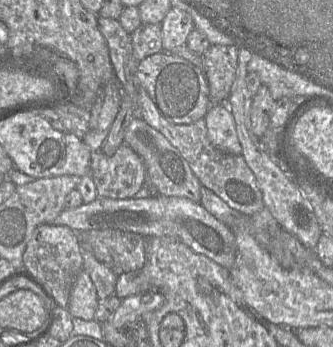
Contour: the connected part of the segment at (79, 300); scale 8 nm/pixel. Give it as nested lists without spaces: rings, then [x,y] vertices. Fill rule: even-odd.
[[[81,270],[72,286],[67,309],[73,317],[90,321],[95,318],[99,299],[93,281],[85,270]]]

